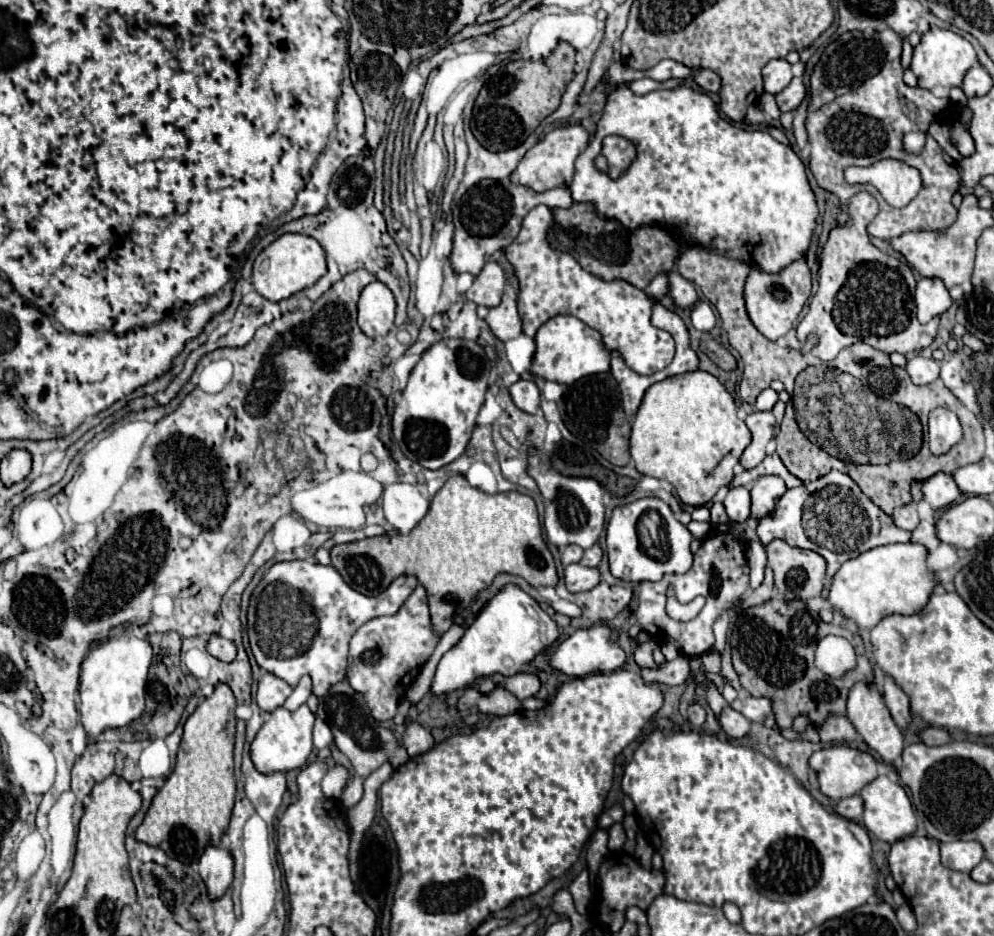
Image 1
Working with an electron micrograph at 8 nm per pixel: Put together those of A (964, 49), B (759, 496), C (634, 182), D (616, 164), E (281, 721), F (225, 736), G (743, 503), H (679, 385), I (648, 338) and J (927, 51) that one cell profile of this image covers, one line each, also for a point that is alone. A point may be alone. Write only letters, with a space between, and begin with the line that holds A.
A J
B
C
D
E
F
G
H
I

